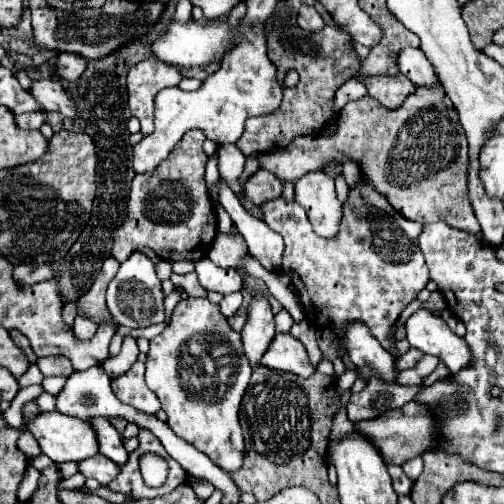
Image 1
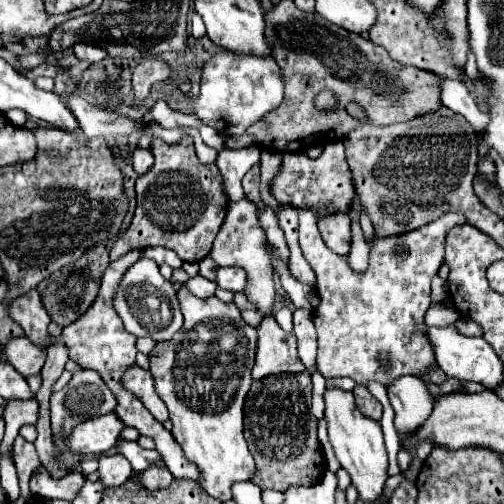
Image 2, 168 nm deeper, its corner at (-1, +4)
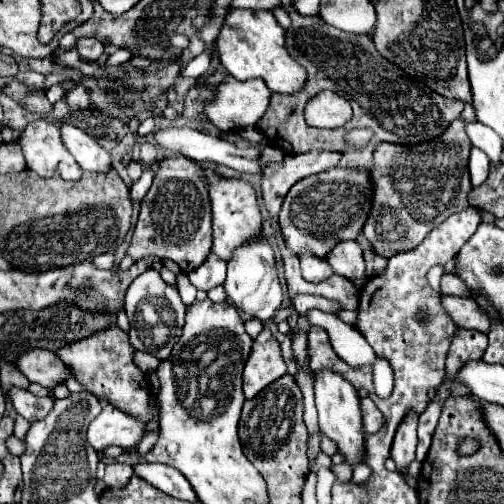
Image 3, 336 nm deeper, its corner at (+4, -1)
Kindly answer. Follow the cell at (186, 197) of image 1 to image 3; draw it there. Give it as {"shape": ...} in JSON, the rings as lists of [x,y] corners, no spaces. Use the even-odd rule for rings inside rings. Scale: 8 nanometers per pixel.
{"shape":[[[171,158],[159,164],[153,186],[141,204],[139,222],[127,248],[127,256],[133,260],[145,256],[171,258],[185,274],[205,262],[211,252],[211,200],[207,184],[201,176],[203,168],[203,164],[187,158]]]}

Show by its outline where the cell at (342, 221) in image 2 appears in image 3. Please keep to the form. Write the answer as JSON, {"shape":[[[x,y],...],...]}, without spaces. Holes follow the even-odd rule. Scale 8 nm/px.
{"shape":[[[357,242],[337,244],[331,250],[331,254],[327,256],[327,262],[335,274],[339,274],[339,276],[343,276],[355,284],[361,284],[367,278],[363,252],[361,252],[361,246]]]}

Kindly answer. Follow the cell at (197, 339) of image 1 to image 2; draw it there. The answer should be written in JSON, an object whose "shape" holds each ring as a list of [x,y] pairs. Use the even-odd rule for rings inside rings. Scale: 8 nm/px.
{"shape":[[[186,287],[178,291],[178,301],[184,315],[186,331],[178,331],[170,341],[160,341],[150,351],[150,373],[156,383],[156,391],[160,399],[166,403],[172,419],[172,435],[182,445],[184,455],[194,461],[200,471],[200,485],[202,489],[212,495],[214,499],[228,501],[232,497],[230,485],[236,481],[248,481],[254,475],[254,459],[248,451],[242,423],[244,423],[244,399],[252,385],[252,367],[254,367],[254,353],[256,353],[256,329],[248,327],[240,311],[234,303],[222,303],[218,297],[198,299]],[[202,343],[208,347],[206,355],[196,355],[194,345]]]}

